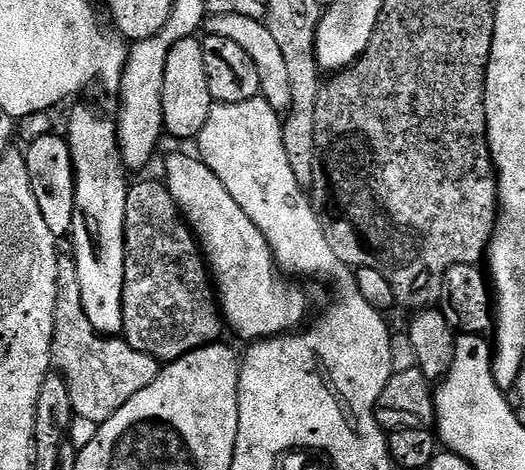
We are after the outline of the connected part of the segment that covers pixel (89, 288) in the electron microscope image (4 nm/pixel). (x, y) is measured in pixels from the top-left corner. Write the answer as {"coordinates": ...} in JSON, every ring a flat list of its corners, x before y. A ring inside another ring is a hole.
{"coordinates":[[92,108,74,109,68,116,66,139,72,155,72,171,76,173,76,205,70,241,82,294,82,310,86,310,86,318,90,318,90,326,94,326,96,332,116,338,124,330,124,223,130,180,124,177,126,169,124,159,120,156,116,125,109,117,107,120,99,116]]}

